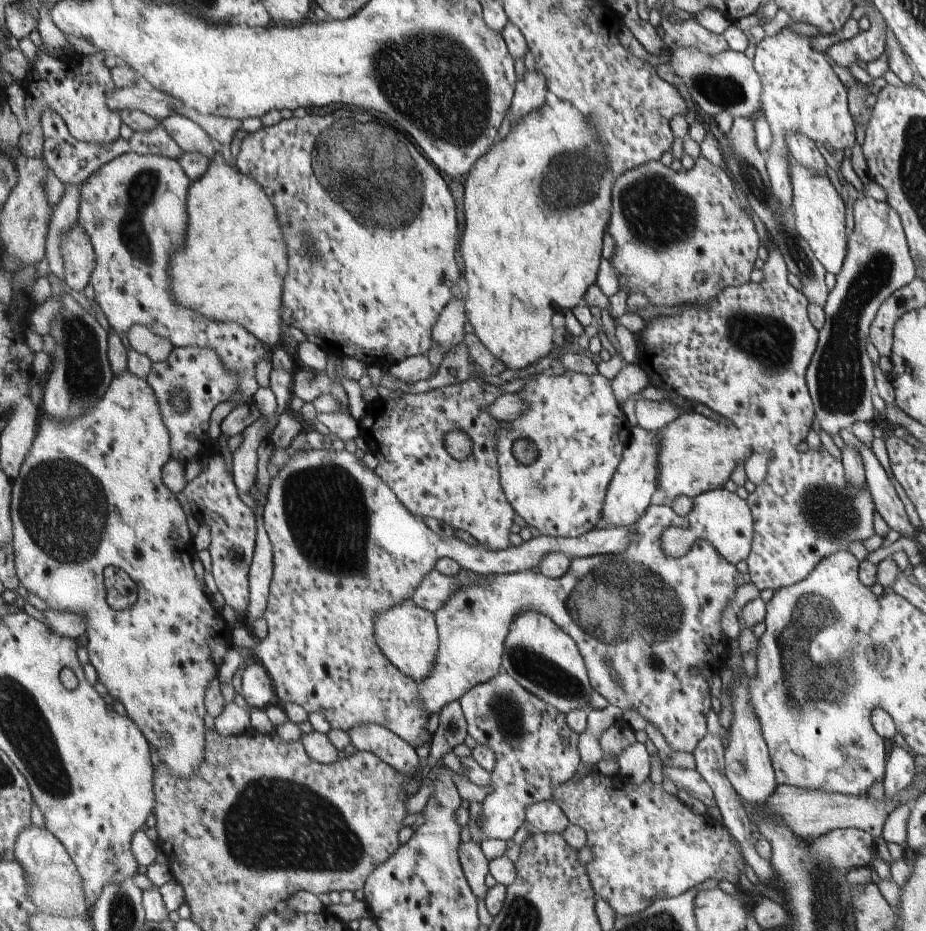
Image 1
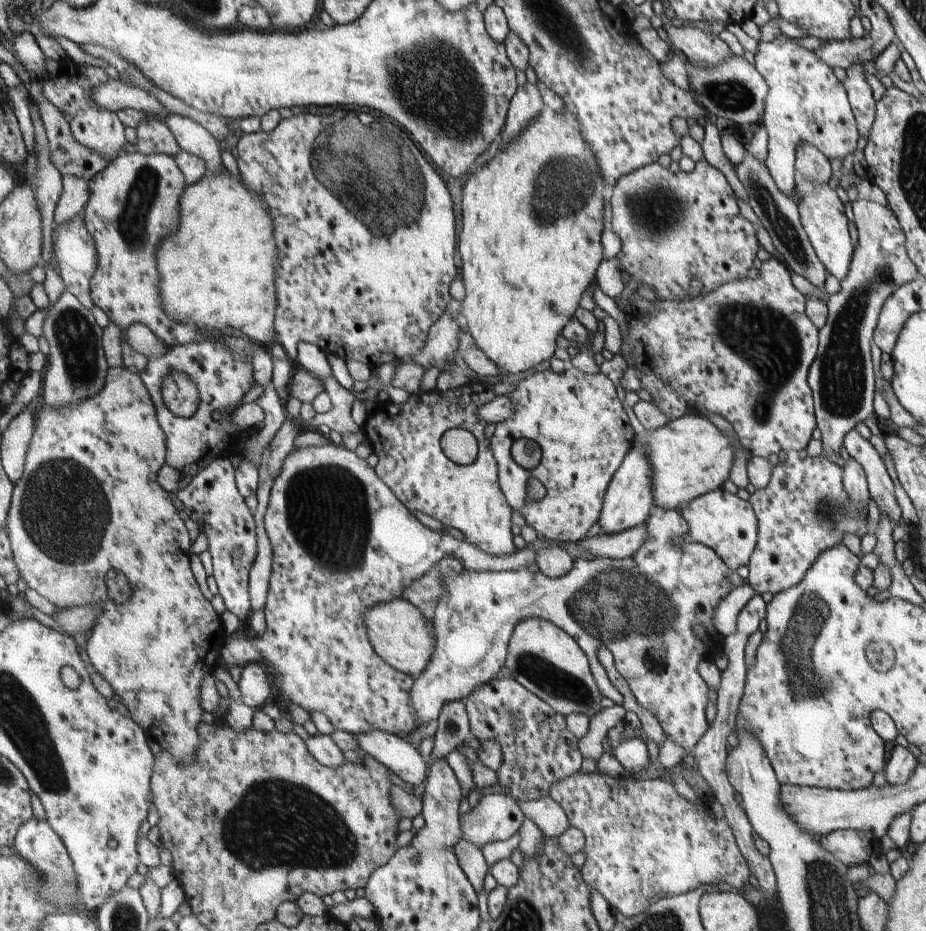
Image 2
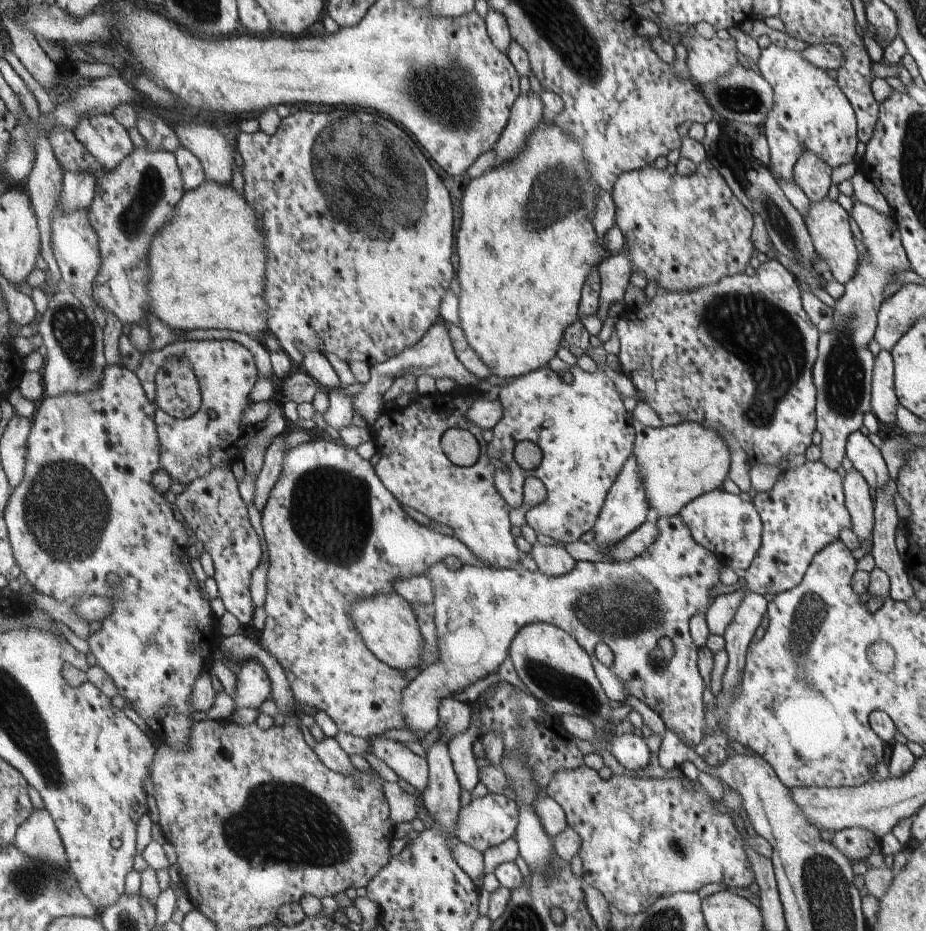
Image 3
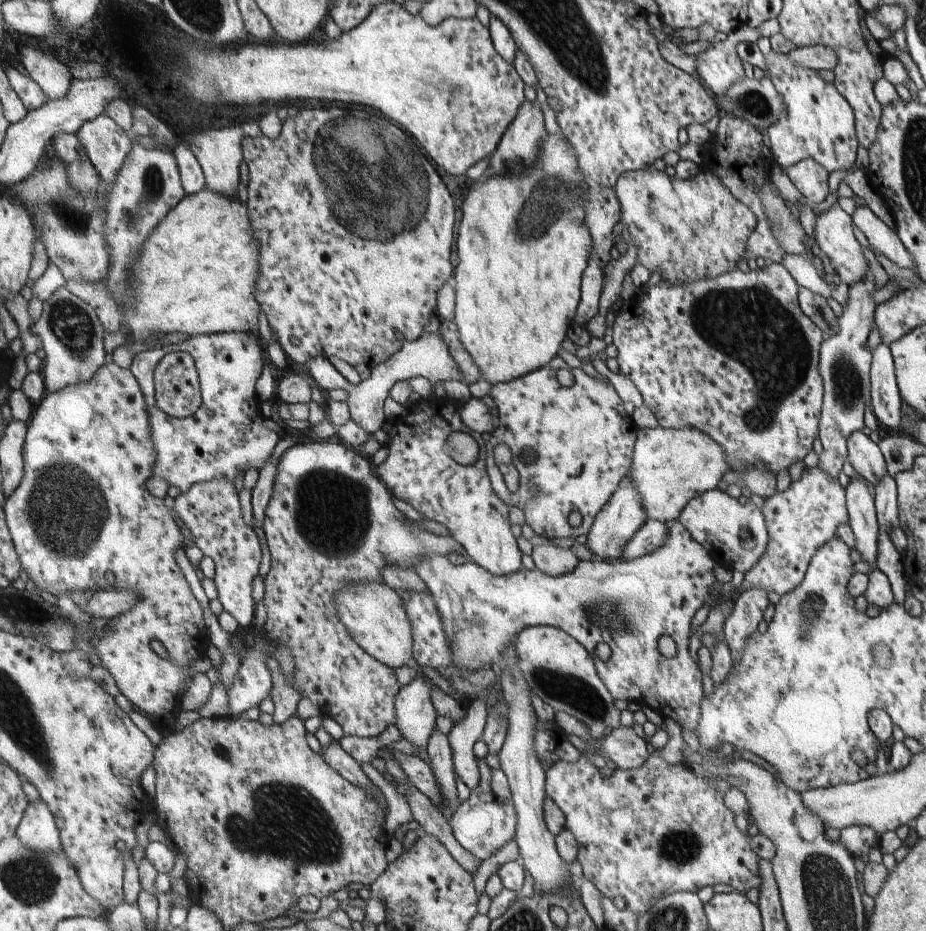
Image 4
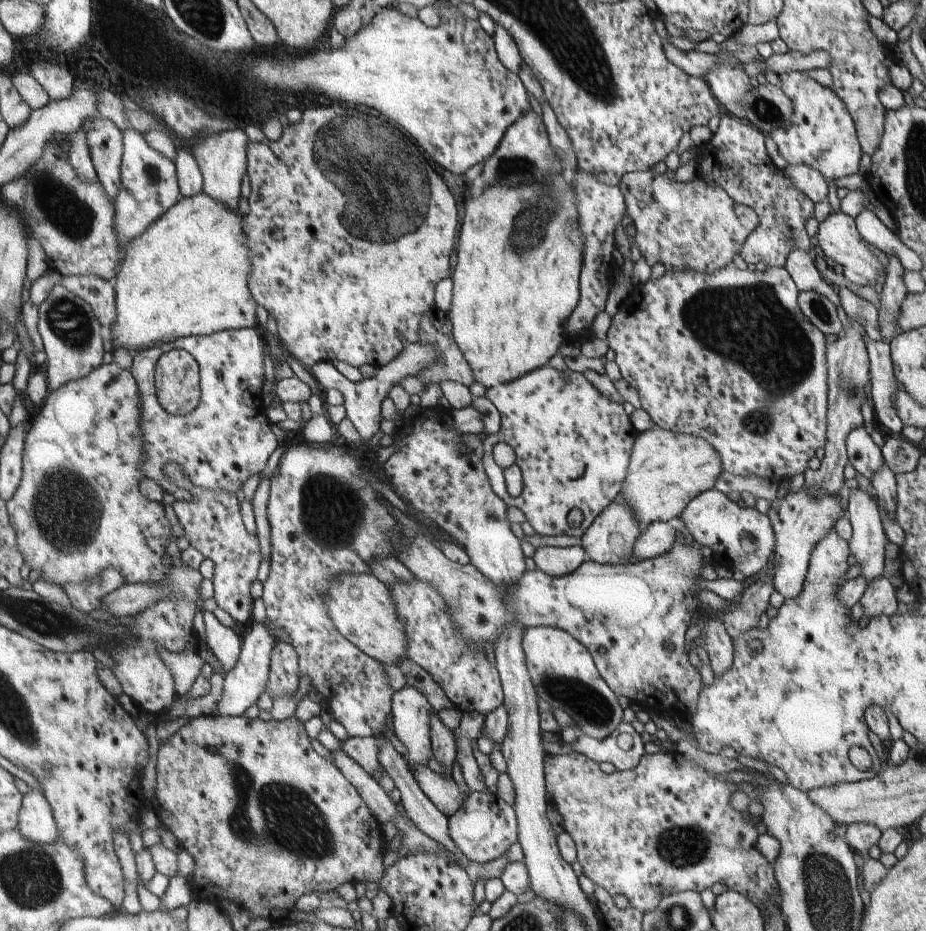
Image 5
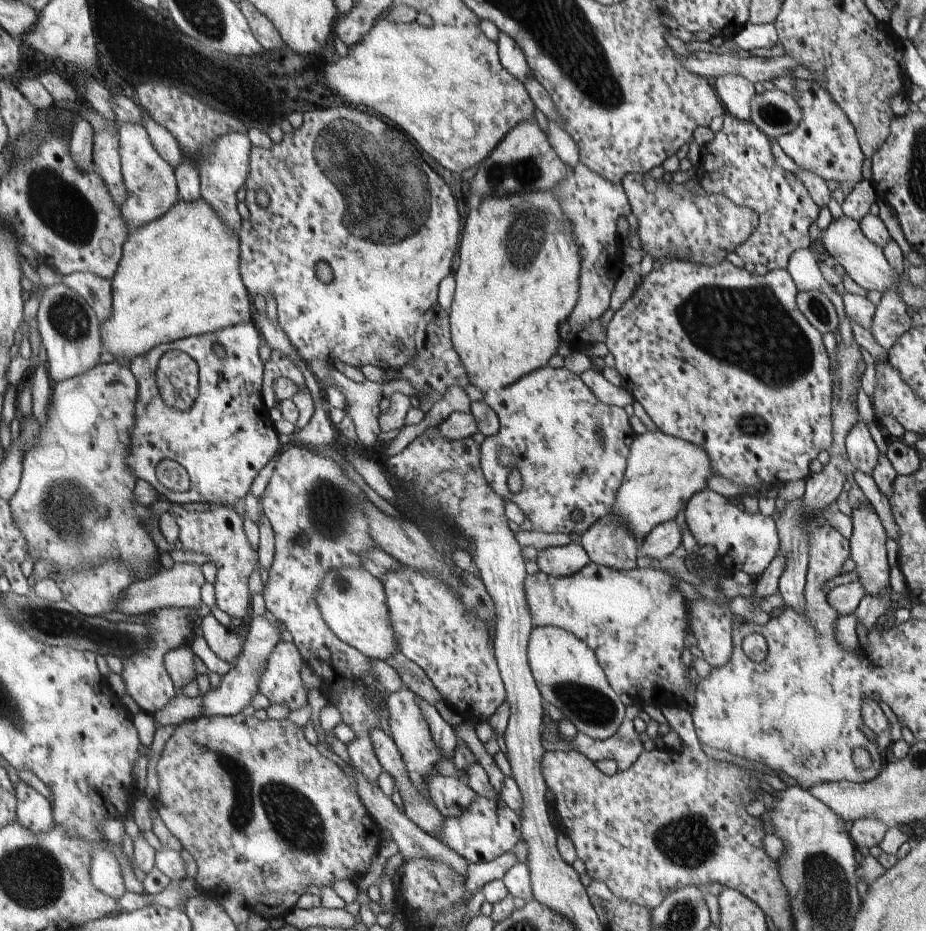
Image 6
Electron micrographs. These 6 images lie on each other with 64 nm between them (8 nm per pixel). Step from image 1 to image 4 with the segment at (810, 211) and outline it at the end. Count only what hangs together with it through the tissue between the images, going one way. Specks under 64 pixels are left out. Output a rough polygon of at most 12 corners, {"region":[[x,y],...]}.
{"region":[[836,202],[816,215],[813,242],[841,283],[869,274],[853,220]]}

